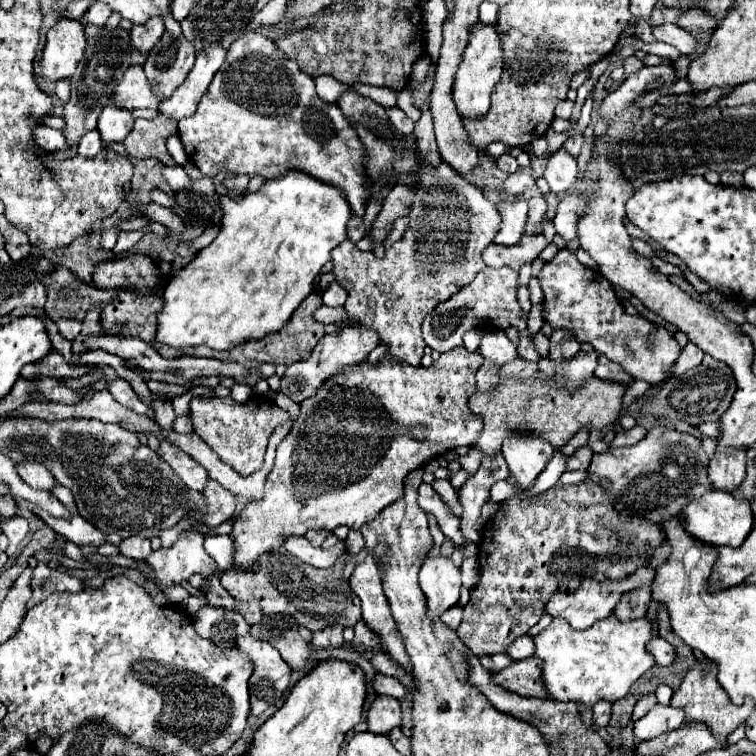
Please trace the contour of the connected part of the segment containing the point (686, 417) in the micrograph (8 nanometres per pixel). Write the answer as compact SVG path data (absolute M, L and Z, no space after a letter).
M706 355L704 361L698 367L694 367L692 371L688 371L680 377L668 379L662 385L660 393L656 393L656 397L652 397L640 409L640 415L680 419L680 421L686 421L690 425L700 425L706 421L720 421L724 411L730 407L734 391L736 391L736 381L734 381L732 369L726 363L716 361L714 357Z

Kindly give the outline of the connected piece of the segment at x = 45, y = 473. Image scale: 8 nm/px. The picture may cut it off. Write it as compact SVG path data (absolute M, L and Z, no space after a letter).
M20 461L20 463L16 463L16 471L34 489L50 491L56 485L52 473L44 465L40 465L36 461L32 461L32 463L30 461Z

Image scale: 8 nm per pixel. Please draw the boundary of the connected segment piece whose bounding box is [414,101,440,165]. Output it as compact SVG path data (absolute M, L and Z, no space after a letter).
M428 101L422 107L422 117L414 127L414 135L416 135L416 141L418 141L418 149L430 159L432 165L436 165L440 161L440 153L438 153L434 131L432 131L432 117L430 117L430 111L428 111Z

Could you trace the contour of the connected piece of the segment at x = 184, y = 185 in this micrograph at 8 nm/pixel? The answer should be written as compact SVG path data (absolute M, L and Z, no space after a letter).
M164 167L164 179L168 181L168 185L174 191L182 191L182 189L190 189L190 177L184 173L184 169L178 167Z

